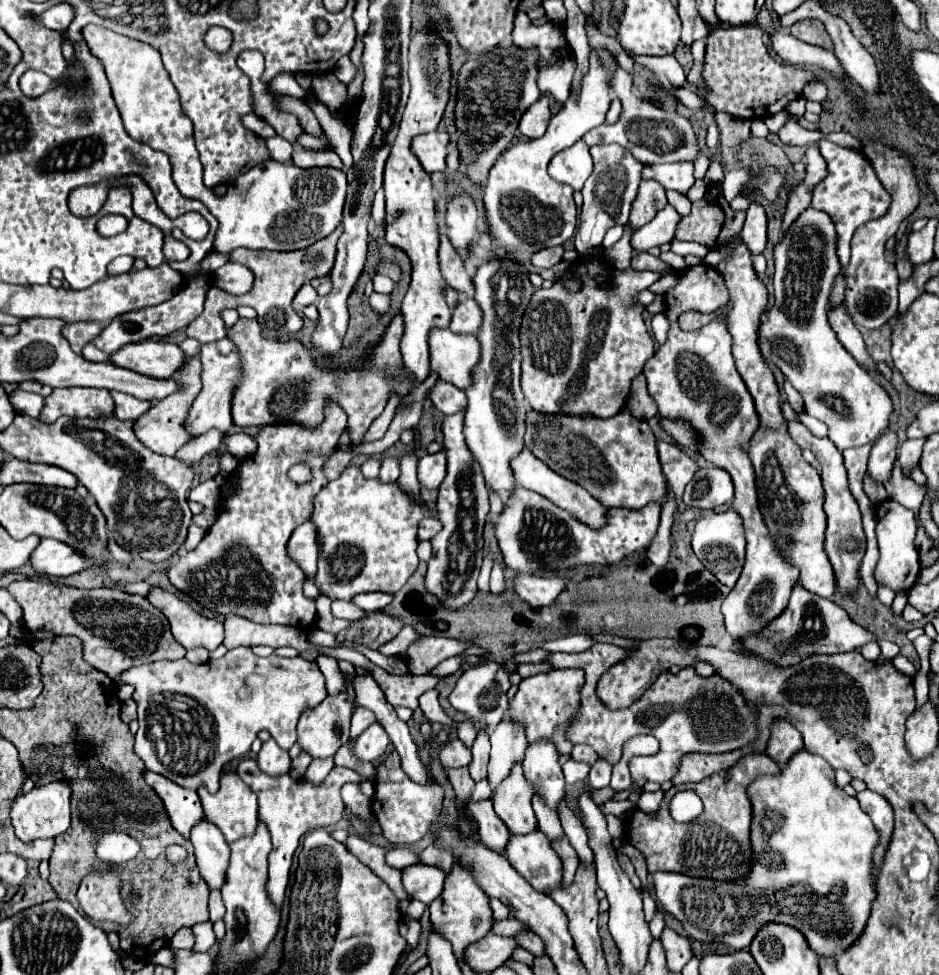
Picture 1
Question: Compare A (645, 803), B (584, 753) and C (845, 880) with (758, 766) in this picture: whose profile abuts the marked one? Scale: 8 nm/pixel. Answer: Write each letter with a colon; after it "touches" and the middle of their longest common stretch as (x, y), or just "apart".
A: touches (658, 809)
B: apart
C: touches (749, 841)

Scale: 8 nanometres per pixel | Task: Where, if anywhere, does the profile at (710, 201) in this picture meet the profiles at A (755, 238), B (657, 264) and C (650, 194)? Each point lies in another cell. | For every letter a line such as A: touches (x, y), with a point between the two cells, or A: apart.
A: touches (741, 228)
B: apart
C: apart

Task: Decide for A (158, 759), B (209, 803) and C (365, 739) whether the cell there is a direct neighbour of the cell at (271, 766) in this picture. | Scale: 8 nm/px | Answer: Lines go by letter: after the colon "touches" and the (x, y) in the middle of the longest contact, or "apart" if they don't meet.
A: touches (278, 744)
B: apart
C: apart

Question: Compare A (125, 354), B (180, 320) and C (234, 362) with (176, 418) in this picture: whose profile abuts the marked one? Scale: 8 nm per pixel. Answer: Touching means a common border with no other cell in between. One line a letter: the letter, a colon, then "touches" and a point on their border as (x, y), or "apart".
A: touches (181, 368)
B: apart
C: touches (195, 398)

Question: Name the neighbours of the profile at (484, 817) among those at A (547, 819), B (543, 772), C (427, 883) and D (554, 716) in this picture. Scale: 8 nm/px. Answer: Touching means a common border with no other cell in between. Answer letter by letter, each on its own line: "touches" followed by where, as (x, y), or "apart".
A: apart
B: apart
C: apart
D: apart

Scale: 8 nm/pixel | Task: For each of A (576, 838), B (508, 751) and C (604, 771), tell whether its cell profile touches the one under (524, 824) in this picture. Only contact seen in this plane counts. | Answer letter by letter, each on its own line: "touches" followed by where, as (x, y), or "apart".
A: apart
B: touches (507, 774)
C: apart

